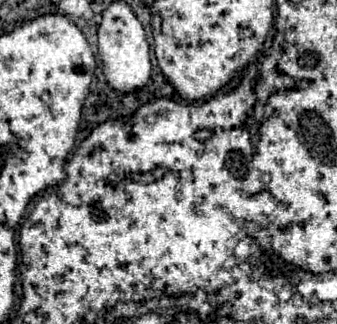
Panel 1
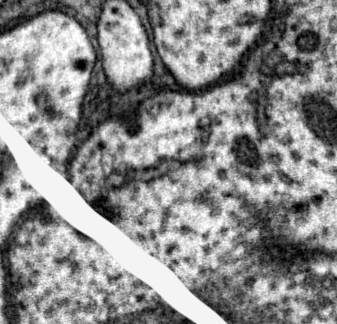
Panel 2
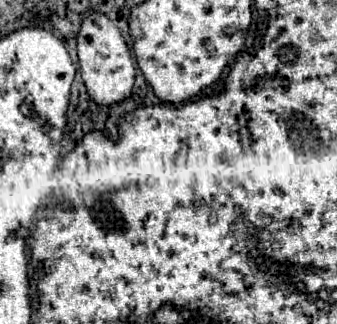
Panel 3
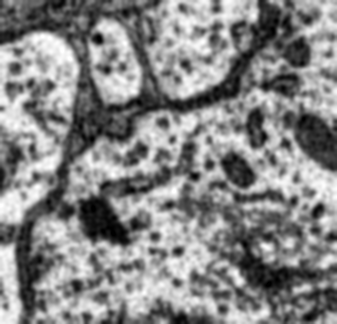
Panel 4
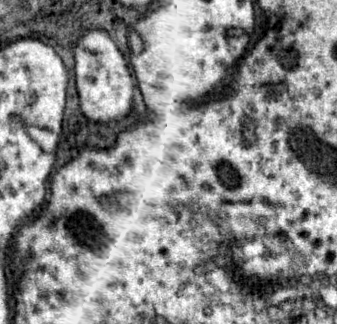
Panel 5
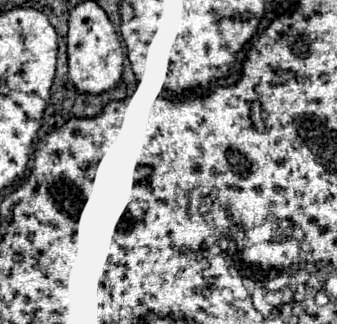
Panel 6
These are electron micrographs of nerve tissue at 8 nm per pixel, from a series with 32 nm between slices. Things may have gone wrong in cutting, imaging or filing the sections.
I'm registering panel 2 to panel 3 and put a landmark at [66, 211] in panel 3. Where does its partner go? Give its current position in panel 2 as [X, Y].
[46, 224]

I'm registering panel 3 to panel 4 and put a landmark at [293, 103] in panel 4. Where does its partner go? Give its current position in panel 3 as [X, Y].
[285, 104]

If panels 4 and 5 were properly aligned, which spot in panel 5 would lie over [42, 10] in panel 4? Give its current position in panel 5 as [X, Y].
[31, 20]

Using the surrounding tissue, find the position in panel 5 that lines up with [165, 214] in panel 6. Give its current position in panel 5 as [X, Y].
[155, 230]

